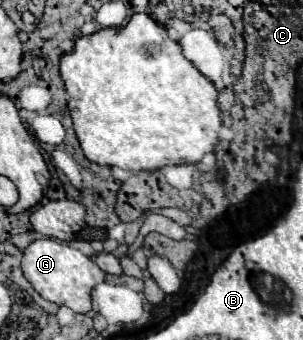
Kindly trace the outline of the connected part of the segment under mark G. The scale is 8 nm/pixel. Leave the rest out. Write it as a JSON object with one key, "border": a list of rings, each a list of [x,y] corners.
{"border":[[[40,238],[34,240],[26,250],[22,258],[22,272],[26,280],[32,284],[32,288],[48,302],[54,302],[58,306],[68,306],[78,314],[88,314],[92,310],[90,292],[96,284],[100,284],[106,274],[94,264],[92,258],[84,256],[80,250],[70,248],[64,242]]]}

